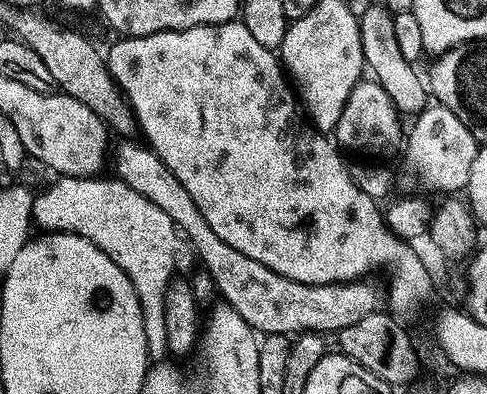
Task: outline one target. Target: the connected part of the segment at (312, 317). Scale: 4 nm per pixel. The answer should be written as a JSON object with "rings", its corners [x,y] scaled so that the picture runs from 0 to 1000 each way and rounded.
{"rings":[[[257,353],[234,381],[232,419],[236,409],[242,457],[259,464],[267,480],[281,485],[283,492],[296,495],[308,513],[322,518],[322,525],[331,525],[355,556],[359,571],[378,591],[378,599],[388,602],[407,652],[421,668],[419,685],[441,716],[448,746],[456,749],[452,756],[464,772],[478,777],[480,787],[524,835],[526,848],[544,855],[602,855],[626,845],[692,850],[704,843],[708,832],[725,830],[729,820],[754,810],[758,799],[780,792],[784,782],[782,744],[774,726],[762,721],[766,718],[762,713],[721,716],[704,723],[618,721],[606,711],[585,708],[583,701],[569,698],[567,690],[556,688],[542,670],[524,657],[511,657],[507,647],[474,629],[452,599],[444,596],[437,576],[431,576],[402,515],[396,513],[388,485],[382,485],[359,439],[339,424],[337,409],[316,388],[316,381],[292,365],[287,365],[290,371],[277,368],[277,363],[275,355]]]}

